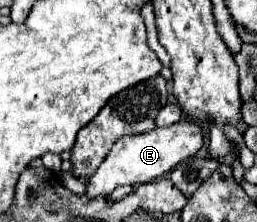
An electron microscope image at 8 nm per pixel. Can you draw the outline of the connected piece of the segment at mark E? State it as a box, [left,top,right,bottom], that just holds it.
[86,120,204,196]

